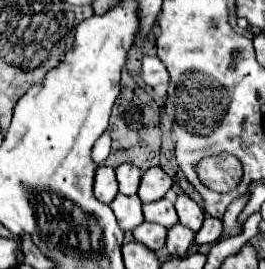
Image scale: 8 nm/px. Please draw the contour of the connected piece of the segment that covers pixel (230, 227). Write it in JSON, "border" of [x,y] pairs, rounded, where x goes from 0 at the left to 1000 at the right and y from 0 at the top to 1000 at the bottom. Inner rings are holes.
{"border":[[[940,729],[906,732],[883,743],[860,770],[842,803],[842,859],[853,859],[853,877],[879,881],[902,874],[917,859],[917,840],[898,825],[898,803],[940,747]]]}

